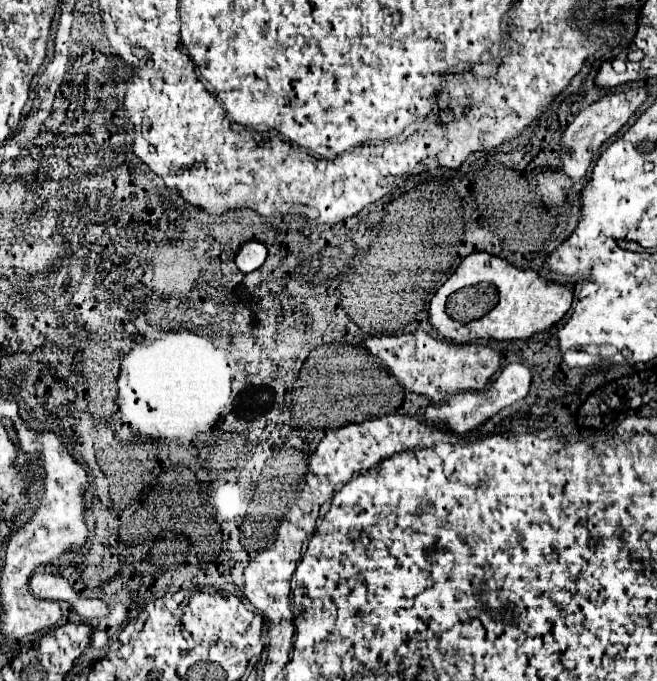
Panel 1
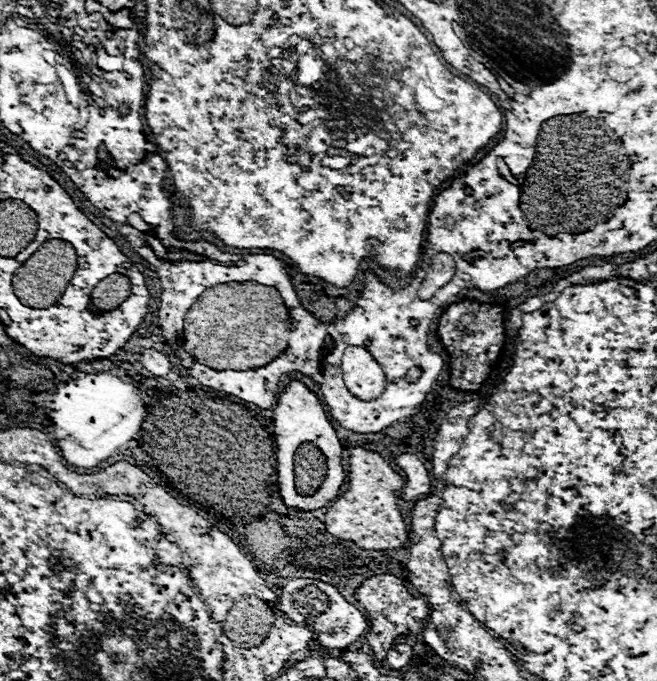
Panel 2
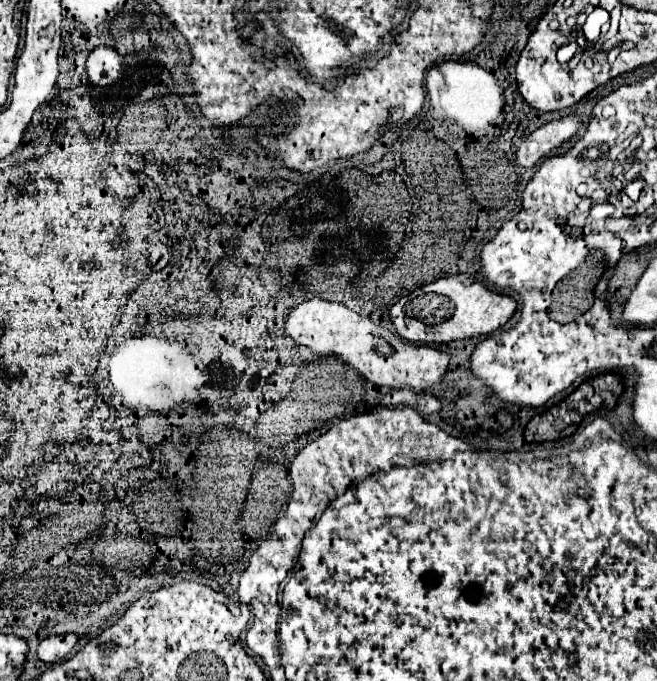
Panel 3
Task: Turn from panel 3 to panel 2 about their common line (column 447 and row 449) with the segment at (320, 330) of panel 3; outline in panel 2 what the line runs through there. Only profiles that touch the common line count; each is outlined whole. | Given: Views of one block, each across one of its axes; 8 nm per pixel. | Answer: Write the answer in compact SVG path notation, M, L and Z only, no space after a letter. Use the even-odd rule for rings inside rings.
M356 446L348 458L346 492L342 492L326 512L326 532L342 540L352 540L364 550L400 548L408 540L406 524L396 504L404 480L406 478L392 470L378 452Z

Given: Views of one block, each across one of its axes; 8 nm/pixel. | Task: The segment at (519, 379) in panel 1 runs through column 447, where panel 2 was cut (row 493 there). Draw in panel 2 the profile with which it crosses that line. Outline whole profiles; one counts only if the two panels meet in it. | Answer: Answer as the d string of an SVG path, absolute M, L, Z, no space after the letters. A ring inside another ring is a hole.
M400 454L396 458L396 464L404 470L406 476L406 486L400 494L402 500L406 502L416 502L418 498L424 498L430 492L430 474L426 466L416 458L416 454Z

